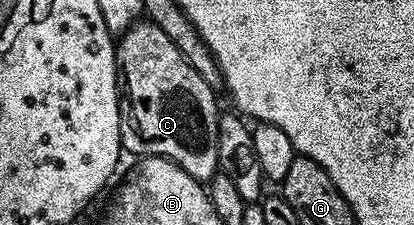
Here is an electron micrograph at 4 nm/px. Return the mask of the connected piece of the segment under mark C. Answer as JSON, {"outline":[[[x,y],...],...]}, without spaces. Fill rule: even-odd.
{"outline":[[[141,20],[134,23],[126,33],[119,35],[116,42],[116,65],[119,73],[122,75],[122,94],[126,101],[122,106],[122,121],[120,124],[120,144],[125,151],[128,150],[135,156],[147,156],[149,158],[168,158],[172,162],[178,163],[185,172],[190,176],[194,176],[201,184],[207,183],[218,174],[219,160],[219,120],[222,117],[222,111],[216,107],[217,91],[210,88],[210,84],[206,84],[206,80],[202,80],[202,76],[198,76],[198,72],[194,72],[194,68],[190,68],[190,64],[186,60],[186,56],[182,56],[182,52],[178,52],[178,48],[174,48],[174,40],[170,40],[170,36],[166,36],[166,32],[162,32],[162,28],[155,26],[153,22]]]}

